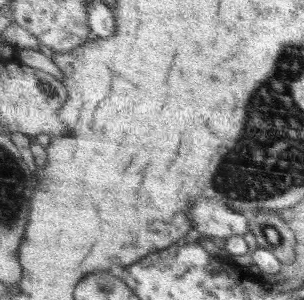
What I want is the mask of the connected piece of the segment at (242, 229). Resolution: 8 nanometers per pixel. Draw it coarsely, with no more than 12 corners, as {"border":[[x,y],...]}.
{"border":[[196,199],[193,229],[249,237],[248,215],[216,199]]}

